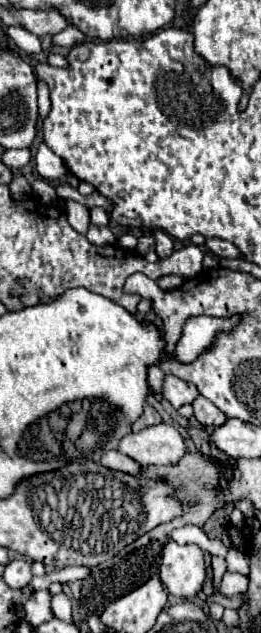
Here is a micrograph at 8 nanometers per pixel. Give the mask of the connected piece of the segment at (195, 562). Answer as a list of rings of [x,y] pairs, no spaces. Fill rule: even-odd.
[[[169,542],[162,550],[162,560],[159,566],[159,575],[169,594],[177,598],[193,598],[199,594],[203,582],[205,582],[205,554],[197,544],[177,544]]]

